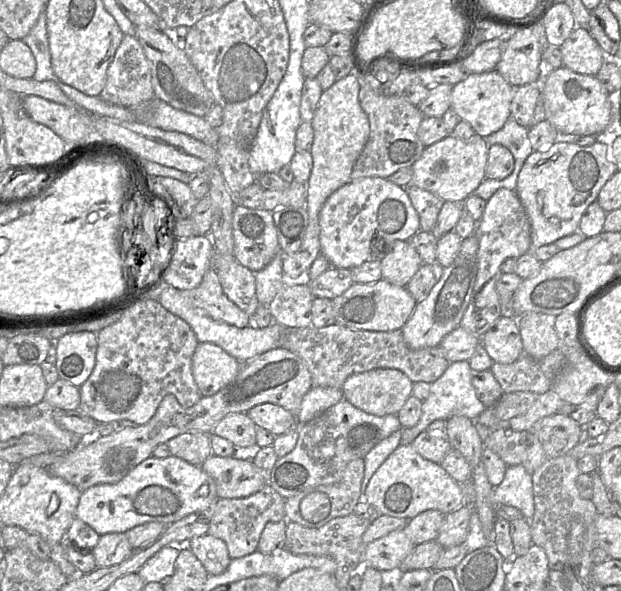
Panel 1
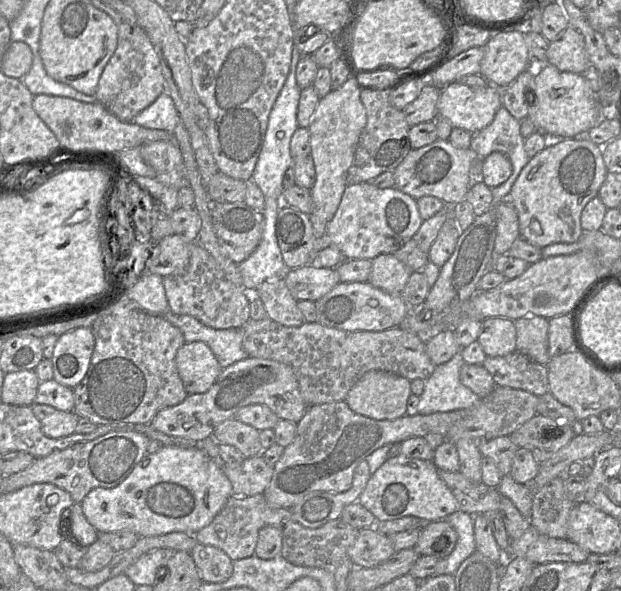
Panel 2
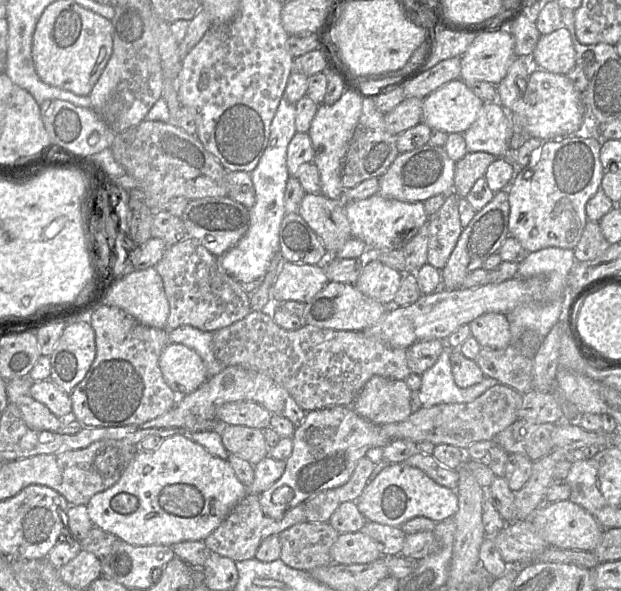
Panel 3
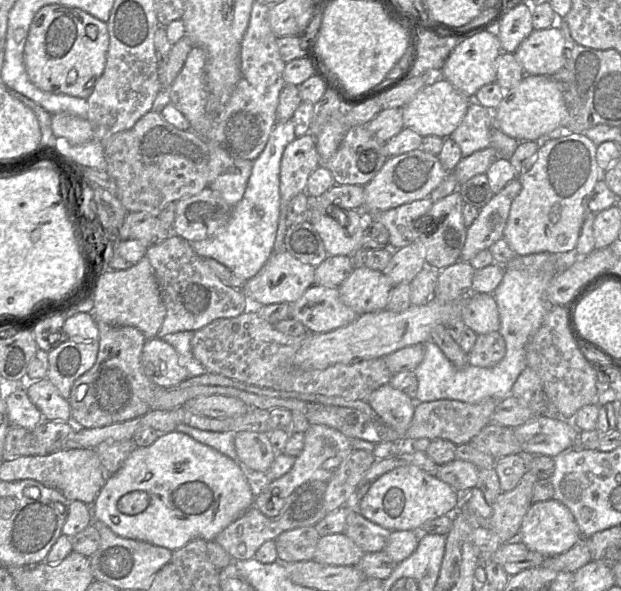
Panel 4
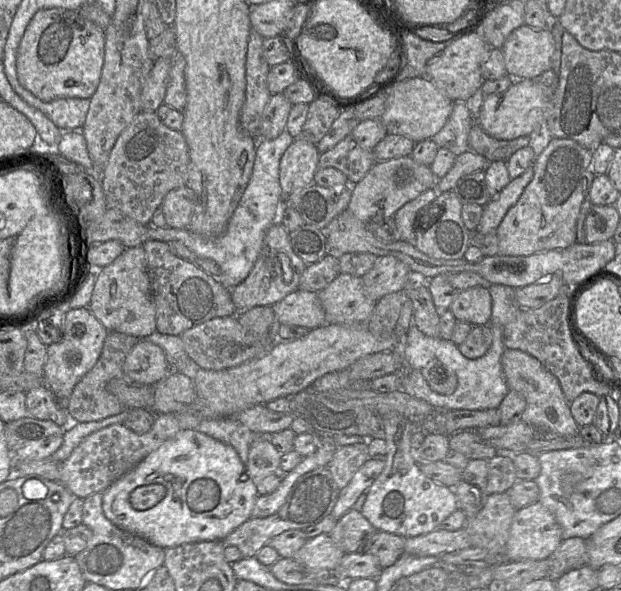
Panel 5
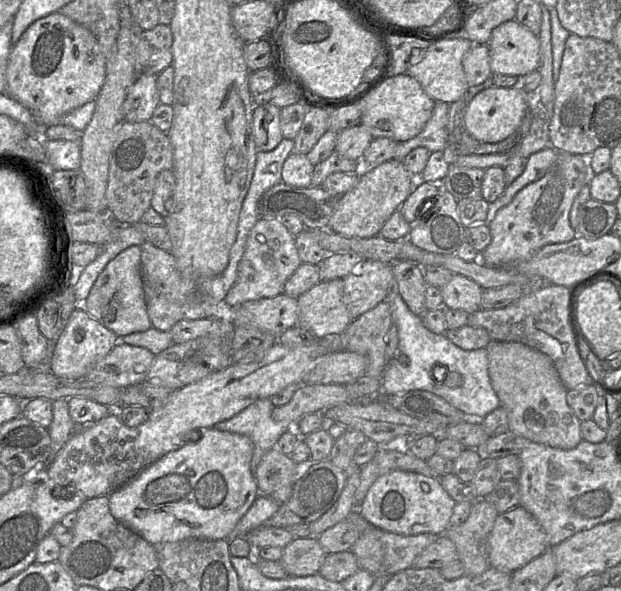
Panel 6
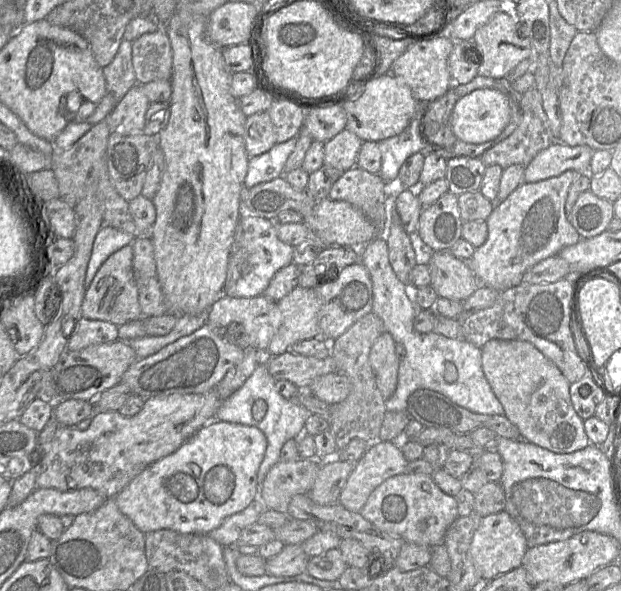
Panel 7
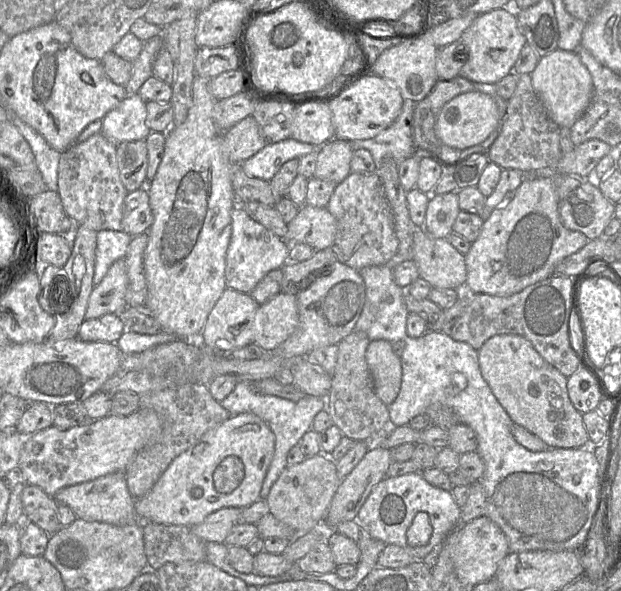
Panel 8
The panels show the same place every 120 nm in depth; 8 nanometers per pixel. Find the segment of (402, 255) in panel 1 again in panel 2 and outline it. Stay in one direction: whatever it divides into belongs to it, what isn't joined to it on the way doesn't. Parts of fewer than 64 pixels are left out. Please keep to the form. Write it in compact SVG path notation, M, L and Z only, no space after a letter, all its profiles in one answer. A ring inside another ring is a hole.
M383 254L372 259L372 270L368 282L389 294L400 295L412 272L393 254Z

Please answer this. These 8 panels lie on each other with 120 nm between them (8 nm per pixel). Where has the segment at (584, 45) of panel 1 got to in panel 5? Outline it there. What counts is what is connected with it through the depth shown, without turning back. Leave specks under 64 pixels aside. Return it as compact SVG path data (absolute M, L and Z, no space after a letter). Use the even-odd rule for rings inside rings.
M523 24L510 33L500 49L509 76L533 79L552 68L555 48L549 28L534 29Z

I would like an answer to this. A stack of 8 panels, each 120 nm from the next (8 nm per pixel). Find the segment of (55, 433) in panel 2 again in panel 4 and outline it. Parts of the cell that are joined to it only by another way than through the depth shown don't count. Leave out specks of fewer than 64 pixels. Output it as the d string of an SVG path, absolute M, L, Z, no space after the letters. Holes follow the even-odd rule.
M23 389L14 391L5 401L10 425L17 425L33 431L42 421L51 421L43 419L41 411L33 404Z

